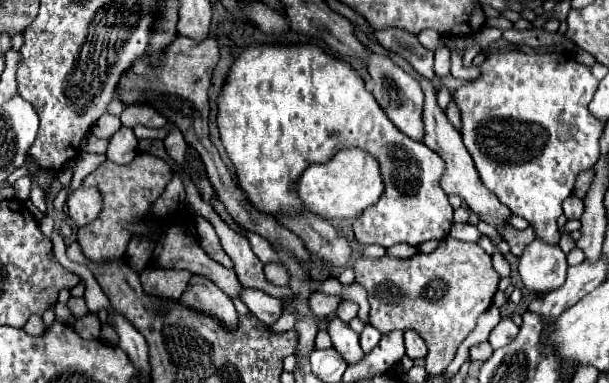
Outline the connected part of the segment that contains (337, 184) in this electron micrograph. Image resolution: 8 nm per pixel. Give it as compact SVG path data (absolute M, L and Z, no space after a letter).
M343 149L329 163L309 165L297 183L297 191L305 209L325 219L359 217L367 207L379 201L383 189L385 185L381 179L379 161L363 149Z

